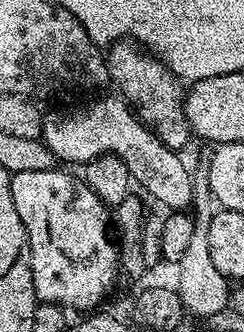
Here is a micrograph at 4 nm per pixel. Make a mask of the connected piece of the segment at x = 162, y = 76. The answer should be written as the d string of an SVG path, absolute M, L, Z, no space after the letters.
M116 44L107 51L108 76L117 86L119 97L134 111L136 117L155 131L170 149L180 152L189 145L190 131L184 121L185 87L163 62L132 44Z

